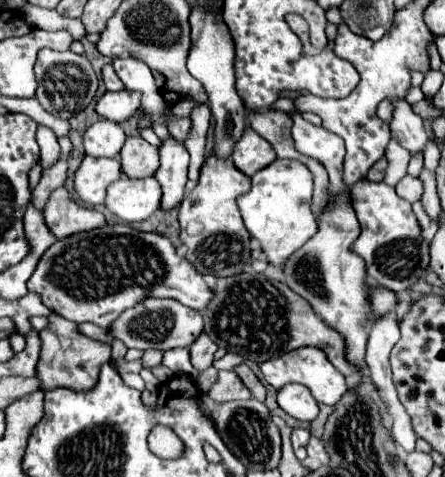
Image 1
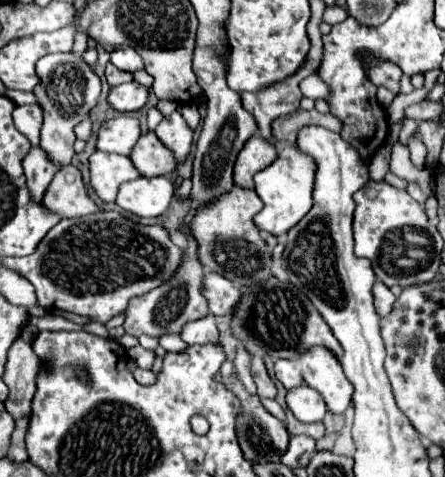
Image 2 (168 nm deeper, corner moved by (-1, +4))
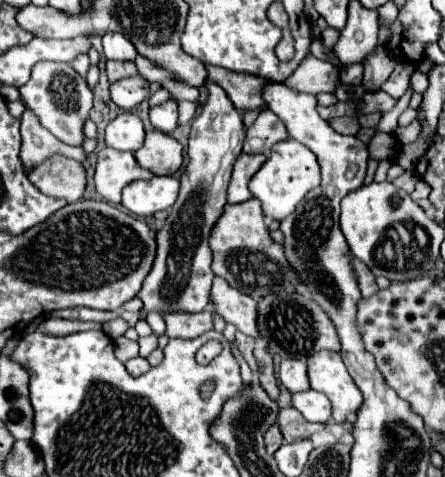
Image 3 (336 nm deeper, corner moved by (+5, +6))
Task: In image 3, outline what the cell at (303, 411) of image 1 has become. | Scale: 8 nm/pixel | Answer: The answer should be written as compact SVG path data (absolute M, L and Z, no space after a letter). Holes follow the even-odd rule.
M314 389L292 393L292 407L296 407L302 417L312 423L328 423L332 419L328 397Z

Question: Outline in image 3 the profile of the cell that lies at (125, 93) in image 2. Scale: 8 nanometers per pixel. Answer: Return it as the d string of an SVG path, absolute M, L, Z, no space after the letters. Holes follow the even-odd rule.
M140 75L120 79L110 85L110 97L120 109L132 111L148 97L148 81L144 81Z

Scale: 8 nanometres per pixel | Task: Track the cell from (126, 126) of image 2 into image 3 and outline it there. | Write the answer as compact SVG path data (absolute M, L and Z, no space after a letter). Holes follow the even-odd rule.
M132 111L120 113L106 127L106 145L118 151L136 151L144 143L144 125Z

